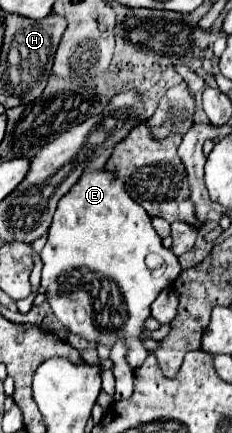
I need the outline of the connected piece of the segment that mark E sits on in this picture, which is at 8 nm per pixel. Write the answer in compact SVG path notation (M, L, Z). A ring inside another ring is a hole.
M104 168L86 170L70 192L62 196L40 258L42 288L64 328L90 342L104 342L106 346L112 346L118 338L124 338L128 344L128 362L132 368L138 368L150 354L140 340L144 320L150 316L150 304L176 280L182 266L178 258L162 246L160 236L150 224L150 216L128 196L124 182L118 180L114 172Z

